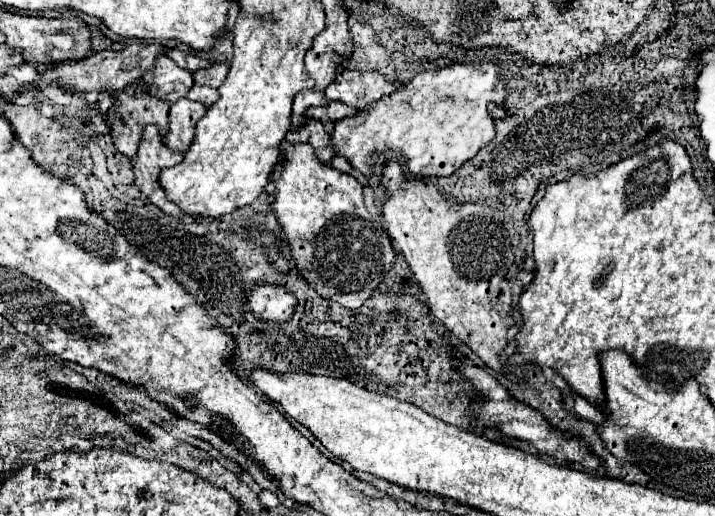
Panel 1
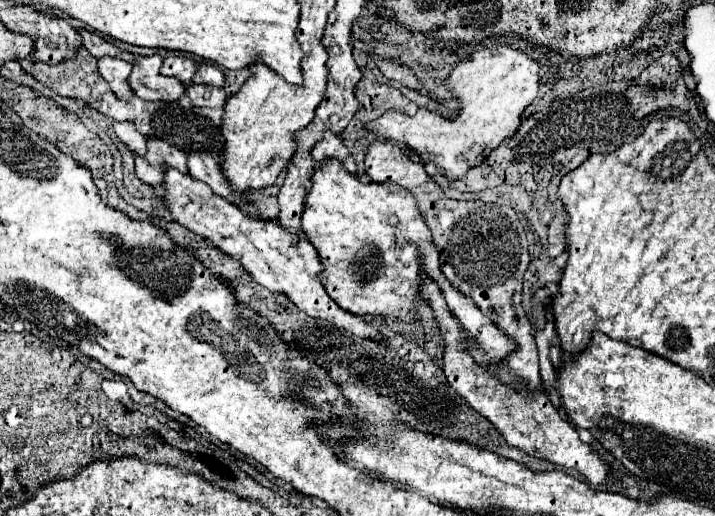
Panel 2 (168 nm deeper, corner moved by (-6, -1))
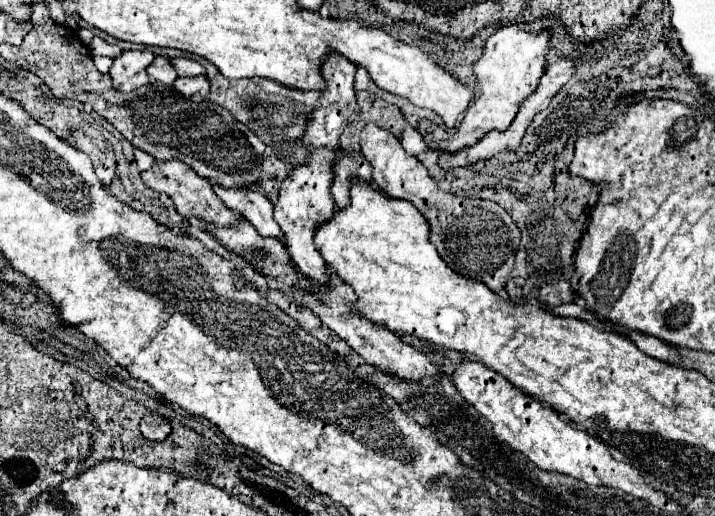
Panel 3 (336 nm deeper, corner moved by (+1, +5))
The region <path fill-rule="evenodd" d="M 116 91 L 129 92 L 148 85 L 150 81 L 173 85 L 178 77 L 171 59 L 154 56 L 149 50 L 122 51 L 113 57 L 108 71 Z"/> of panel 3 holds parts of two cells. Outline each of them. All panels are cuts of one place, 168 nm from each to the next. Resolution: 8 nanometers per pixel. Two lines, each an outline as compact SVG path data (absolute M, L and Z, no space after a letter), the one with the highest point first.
M149 50L122 51L113 57L108 76L116 91L129 92L148 85L150 78L146 68L155 56Z
M155 56L154 61L146 68L146 71L150 81L160 82L160 84L173 85L174 80L178 77L171 65L171 59L165 56Z

